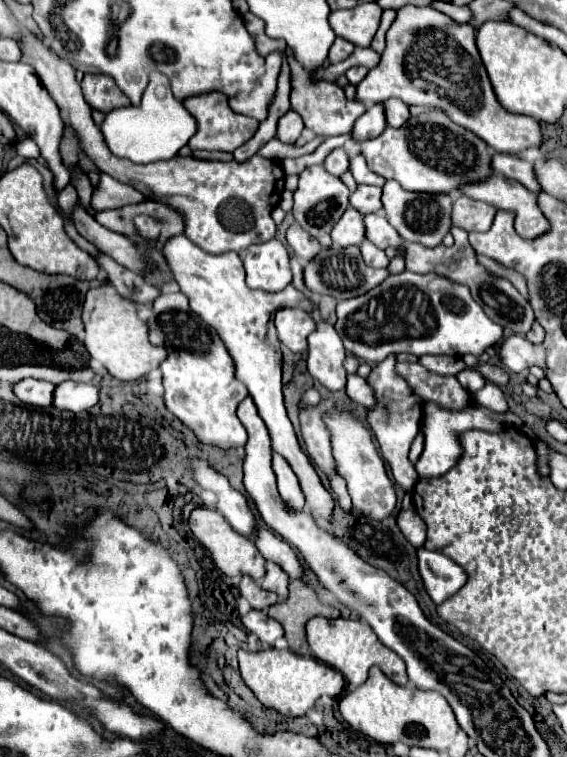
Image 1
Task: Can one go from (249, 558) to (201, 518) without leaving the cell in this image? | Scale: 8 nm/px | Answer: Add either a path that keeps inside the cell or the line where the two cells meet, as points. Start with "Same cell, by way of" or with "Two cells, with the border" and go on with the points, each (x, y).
Same cell, by way of (224, 541)

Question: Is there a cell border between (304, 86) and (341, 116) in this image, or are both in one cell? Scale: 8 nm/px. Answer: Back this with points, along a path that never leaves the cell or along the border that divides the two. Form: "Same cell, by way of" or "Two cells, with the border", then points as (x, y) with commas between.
Same cell, by way of (333, 118)

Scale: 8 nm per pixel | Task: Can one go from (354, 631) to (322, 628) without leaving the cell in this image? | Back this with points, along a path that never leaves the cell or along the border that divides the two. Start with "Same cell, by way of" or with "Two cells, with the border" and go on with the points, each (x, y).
Same cell, by way of (334, 640)

